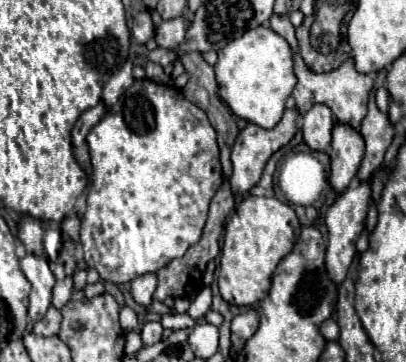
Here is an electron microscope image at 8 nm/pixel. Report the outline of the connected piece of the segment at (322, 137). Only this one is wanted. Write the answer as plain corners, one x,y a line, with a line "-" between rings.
314,105
308,113
302,115
302,133
304,143
314,151
326,151
332,139
334,117
326,105

